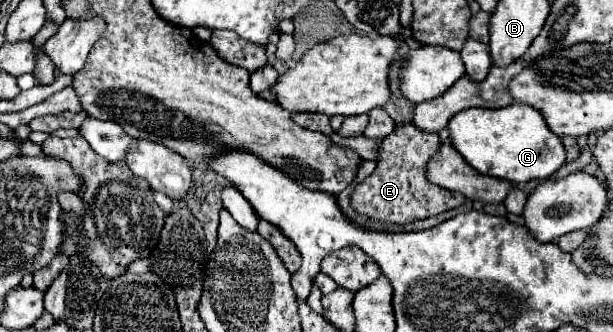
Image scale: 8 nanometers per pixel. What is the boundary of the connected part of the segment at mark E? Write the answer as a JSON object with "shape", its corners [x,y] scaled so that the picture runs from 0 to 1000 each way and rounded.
{"shape":[[[651,373],[644,380],[644,392],[625,416],[622,440],[618,440],[618,476],[615,476],[615,506],[612,518],[592,548],[579,560],[579,578],[573,590],[573,620],[582,645],[592,645],[599,657],[608,663],[622,663],[622,669],[638,669],[638,675],[667,675],[677,663],[690,663],[710,645],[719,645],[726,633],[746,627],[759,608],[759,590],[749,578],[736,578],[726,572],[706,548],[700,548],[697,536],[697,494],[700,476],[706,476],[716,452],[716,404],[700,404],[690,392],[680,392],[680,380],[674,373]]]}

